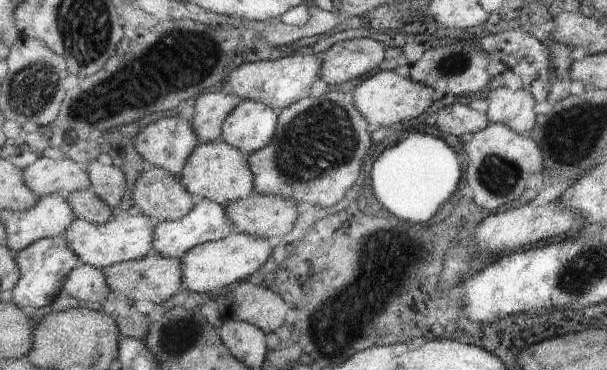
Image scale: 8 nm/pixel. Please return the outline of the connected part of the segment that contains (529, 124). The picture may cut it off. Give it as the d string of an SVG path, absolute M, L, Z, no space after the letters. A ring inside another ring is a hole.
M495 88L487 94L487 109L483 110L487 123L507 126L516 134L535 129L536 115L532 108L536 104L525 89L510 90Z

